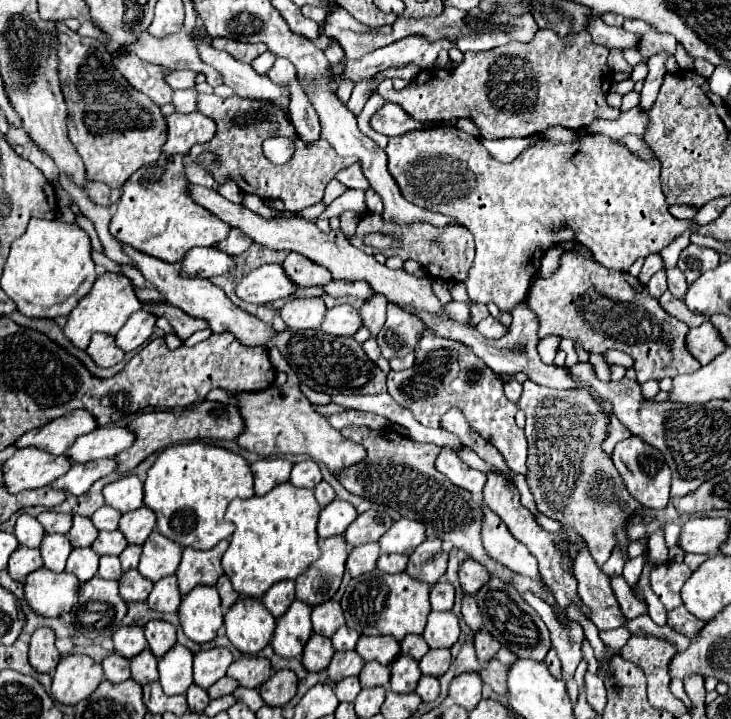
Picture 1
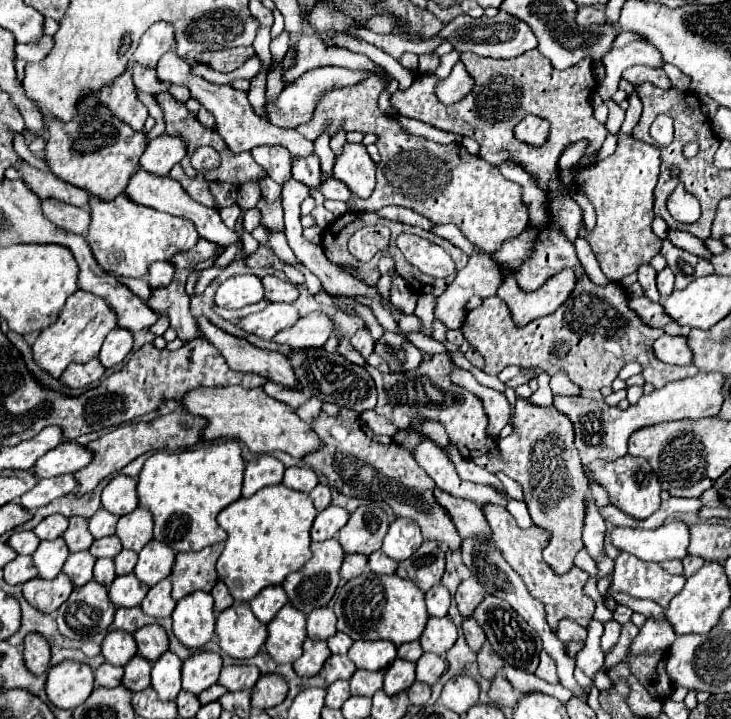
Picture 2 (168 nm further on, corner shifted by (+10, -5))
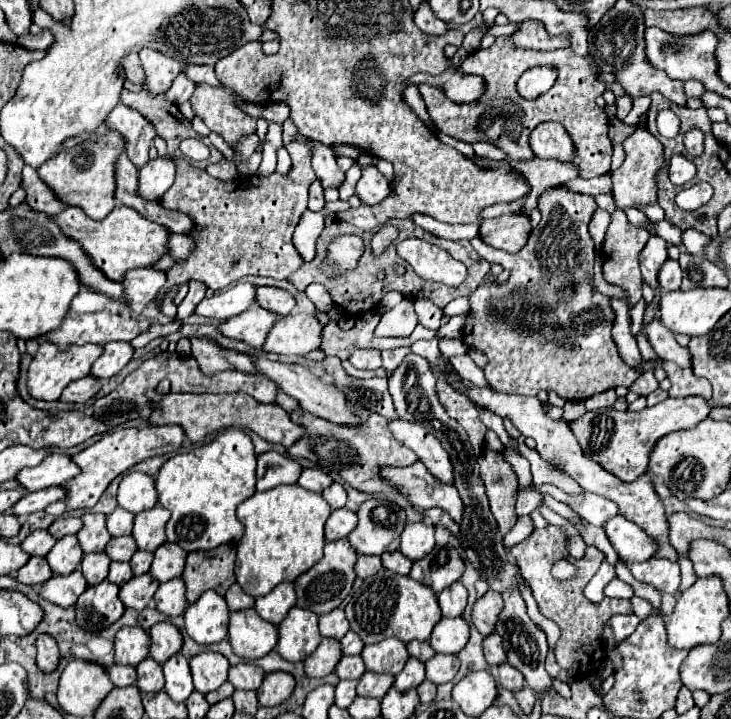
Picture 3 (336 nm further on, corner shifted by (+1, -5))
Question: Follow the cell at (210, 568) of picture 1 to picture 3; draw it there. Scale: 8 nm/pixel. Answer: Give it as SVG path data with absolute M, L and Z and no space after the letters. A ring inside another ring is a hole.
M219 545L209 551L193 551L187 555L187 565L183 571L183 581L187 585L187 601L195 603L205 591L217 591L219 595L225 595L225 591L235 583L235 545Z

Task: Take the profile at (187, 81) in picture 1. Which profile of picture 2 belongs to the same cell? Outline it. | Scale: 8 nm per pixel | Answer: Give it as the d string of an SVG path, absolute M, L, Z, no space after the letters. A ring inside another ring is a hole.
M132 63L132 79L138 91L150 93L150 95L158 95L158 91L168 91L172 83L160 81L156 71L150 71L148 67L142 67L138 63Z

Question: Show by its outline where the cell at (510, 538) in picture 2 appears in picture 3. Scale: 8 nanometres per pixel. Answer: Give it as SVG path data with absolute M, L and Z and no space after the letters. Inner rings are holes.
M549 525L547 529L535 529L525 541L515 545L511 549L511 555L517 561L517 567L521 569L525 581L531 585L533 597L537 601L537 607L543 617L555 621L561 629L561 637L555 645L555 657L559 667L563 669L573 669L571 665L581 663L583 659L593 659L595 657L595 667L577 667L577 675L583 677L587 673L593 673L601 667L603 663L603 625L607 619L615 613L633 613L631 603L625 599L609 599L605 597L601 603L591 603L587 597L583 597L583 589L589 583L589 579L597 573L599 565L605 561L605 555L599 553L595 547L587 547L583 559L571 559L565 547L565 535L559 527ZM567 559L577 567L577 575L567 581L557 581L551 575L551 567L555 561Z

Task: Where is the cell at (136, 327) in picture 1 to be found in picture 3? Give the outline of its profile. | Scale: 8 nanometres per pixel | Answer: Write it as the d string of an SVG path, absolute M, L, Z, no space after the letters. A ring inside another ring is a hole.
M111 341L103 347L101 357L91 365L89 375L95 379L111 379L117 375L133 357L133 347L125 341Z

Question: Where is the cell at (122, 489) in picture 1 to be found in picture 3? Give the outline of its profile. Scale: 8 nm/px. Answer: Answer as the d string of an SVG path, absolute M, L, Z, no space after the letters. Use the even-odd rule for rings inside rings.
M129 471L117 493L119 507L131 511L131 513L141 513L157 505L157 489L155 489L155 479L147 473L137 473Z

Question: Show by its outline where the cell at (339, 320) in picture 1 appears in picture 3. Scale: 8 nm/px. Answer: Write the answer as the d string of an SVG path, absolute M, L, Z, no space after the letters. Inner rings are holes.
M287 315L281 317L267 333L263 343L265 353L277 355L307 355L321 343L321 325L313 315Z

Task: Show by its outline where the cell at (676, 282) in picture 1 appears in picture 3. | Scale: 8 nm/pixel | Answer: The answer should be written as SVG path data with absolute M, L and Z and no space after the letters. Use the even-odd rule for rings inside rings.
M667 259L661 265L657 279L659 279L661 289L665 289L665 291L679 289L679 285L681 285L681 267L679 267L679 263L673 261L673 259Z

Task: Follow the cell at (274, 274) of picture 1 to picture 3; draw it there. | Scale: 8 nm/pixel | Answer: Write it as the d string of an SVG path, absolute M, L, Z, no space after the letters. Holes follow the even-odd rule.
M237 283L223 293L213 295L211 299L203 299L195 307L195 315L213 317L213 319L229 319L243 311L247 311L255 303L255 287L249 283Z

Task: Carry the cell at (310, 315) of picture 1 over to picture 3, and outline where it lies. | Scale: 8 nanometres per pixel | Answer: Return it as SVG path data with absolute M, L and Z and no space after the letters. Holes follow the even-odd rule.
M255 305L255 307L249 307L247 311L243 311L241 315L227 319L225 323L219 325L219 329L221 329L221 335L225 335L229 339L239 339L255 349L261 349L269 329L275 325L277 319L279 317L275 313Z

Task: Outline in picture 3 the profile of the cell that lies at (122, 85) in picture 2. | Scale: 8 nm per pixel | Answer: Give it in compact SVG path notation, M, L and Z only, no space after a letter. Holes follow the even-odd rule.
M119 103L105 121L107 129L117 131L123 135L123 141L127 143L127 157L129 161L141 169L145 163L149 163L149 147L155 139L155 129L147 119L143 119L137 111L125 107Z

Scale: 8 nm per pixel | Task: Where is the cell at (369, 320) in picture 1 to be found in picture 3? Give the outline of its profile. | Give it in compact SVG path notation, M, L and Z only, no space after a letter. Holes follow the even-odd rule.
M357 349L351 355L351 365L357 369L379 369L381 367L381 351L373 351L373 349Z

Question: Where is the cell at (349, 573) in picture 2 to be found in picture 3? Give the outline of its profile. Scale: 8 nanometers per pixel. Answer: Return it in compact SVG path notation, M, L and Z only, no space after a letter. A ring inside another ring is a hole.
M361 555L357 559L357 565L355 565L355 571L357 571L357 577L361 579L367 579L371 575L375 575L377 571L381 569L381 559L379 557L367 557L367 555Z

